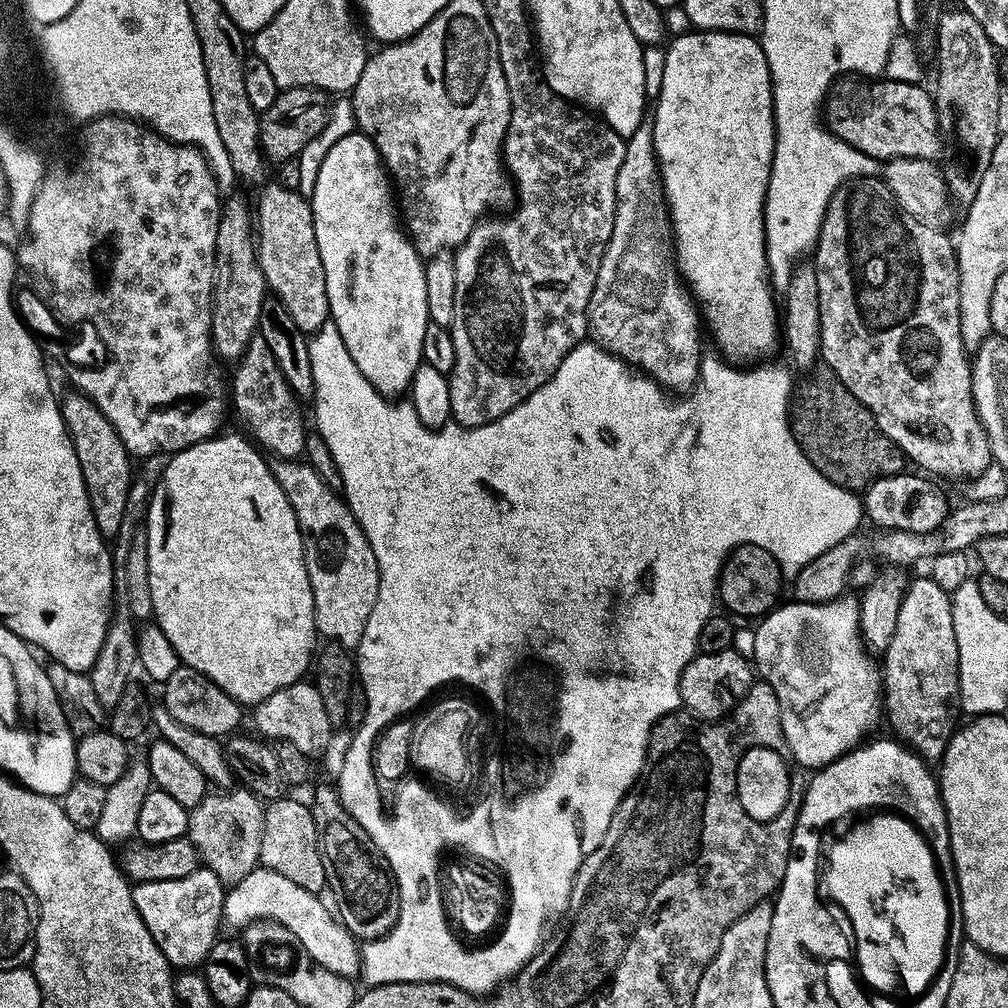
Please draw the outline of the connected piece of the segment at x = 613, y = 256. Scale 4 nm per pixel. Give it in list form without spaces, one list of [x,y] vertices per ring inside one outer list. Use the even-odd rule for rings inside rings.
[[[644,123],[626,140],[628,153],[626,154],[626,162],[622,162],[622,170],[618,170],[618,182],[616,189],[618,190],[618,202],[616,203],[616,221],[614,222],[614,234],[608,243],[606,254],[602,258],[602,270],[598,270],[598,282],[594,286],[594,294],[590,298],[590,310],[588,311],[588,330],[591,339],[600,348],[605,348],[607,352],[611,352],[613,356],[620,357],[625,364],[633,369],[639,370],[641,373],[647,374],[652,378],[660,378],[664,372],[664,367],[669,364],[670,367],[676,368],[679,364],[684,364],[688,360],[688,368],[692,374],[699,373],[702,363],[702,355],[700,356],[700,320],[702,324],[702,316],[696,313],[698,309],[697,301],[694,299],[693,293],[686,287],[685,281],[682,279],[682,273],[676,262],[676,249],[674,247],[672,226],[668,214],[668,206],[664,198],[664,190],[660,179],[660,164],[656,160],[656,147],[654,146],[654,134],[652,133],[652,124]]]

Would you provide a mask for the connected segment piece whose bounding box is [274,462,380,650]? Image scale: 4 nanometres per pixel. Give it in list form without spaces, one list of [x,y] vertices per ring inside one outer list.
[[[280,462],[275,465],[276,480],[282,486],[290,506],[296,512],[300,523],[300,533],[304,539],[304,557],[306,570],[310,574],[310,586],[314,590],[314,606],[316,607],[316,631],[333,645],[345,650],[359,649],[362,638],[366,634],[366,626],[370,622],[370,614],[374,614],[374,606],[380,593],[380,567],[378,558],[356,521],[352,507],[333,485],[328,484],[304,462]]]

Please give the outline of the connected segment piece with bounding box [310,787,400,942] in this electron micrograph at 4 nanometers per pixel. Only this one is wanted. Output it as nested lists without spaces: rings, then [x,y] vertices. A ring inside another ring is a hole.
[[[335,787],[318,789],[316,801],[311,801],[310,807],[320,835],[327,891],[332,892],[331,903],[339,921],[360,942],[381,940],[395,930],[400,921],[400,889],[396,887],[396,877],[387,858],[382,850],[378,850],[374,838],[370,838],[370,834],[366,834],[366,830],[362,830],[359,822],[348,812],[348,805],[340,801]]]

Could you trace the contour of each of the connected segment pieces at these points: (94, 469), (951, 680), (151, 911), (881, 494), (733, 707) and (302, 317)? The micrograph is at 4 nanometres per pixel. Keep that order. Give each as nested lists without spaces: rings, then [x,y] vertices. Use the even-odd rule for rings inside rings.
[[[72,390],[68,397],[63,397],[62,411],[68,433],[74,442],[74,450],[78,454],[78,466],[82,466],[82,478],[86,482],[98,530],[106,538],[113,538],[112,536],[118,535],[123,530],[128,520],[130,490],[134,483],[133,457],[128,455],[126,446],[118,430],[114,430],[110,418],[106,418],[106,414],[102,414],[96,403],[83,392]]]
[[[930,578],[924,580],[913,579],[909,583],[907,592],[904,593],[904,601],[902,602],[902,610],[898,610],[898,626],[894,630],[894,638],[890,642],[888,651],[882,656],[882,675],[884,678],[884,707],[886,709],[886,720],[892,723],[892,728],[897,737],[911,751],[915,752],[921,760],[929,765],[936,766],[943,761],[946,750],[950,746],[952,737],[958,731],[958,723],[956,718],[961,717],[960,710],[960,655],[958,654],[958,634],[954,634],[954,610],[952,609],[952,596],[946,590],[942,590],[942,586],[938,586],[938,582],[934,582]]]
[[[201,870],[182,878],[182,882],[150,882],[137,884],[132,897],[146,922],[146,930],[158,942],[162,954],[176,970],[196,970],[208,959],[217,940],[221,939],[224,921],[226,886],[218,874]],[[184,968],[184,969],[180,969]]]
[[[910,472],[900,473],[890,479],[877,480],[864,496],[865,515],[869,523],[885,531],[898,531],[912,534],[928,534],[941,531],[950,515],[950,505],[943,492],[934,484],[933,479],[910,475]]]
[[[739,650],[722,654],[697,654],[686,666],[680,679],[680,698],[683,707],[701,722],[723,722],[739,709],[750,694],[754,683],[754,668]]]
[[[279,182],[268,184],[260,201],[254,204],[254,227],[262,274],[271,295],[286,306],[298,330],[308,338],[314,337],[315,332],[329,327],[332,307],[326,290],[326,266],[322,266],[322,254],[318,250],[311,203],[299,191],[291,192]]]

